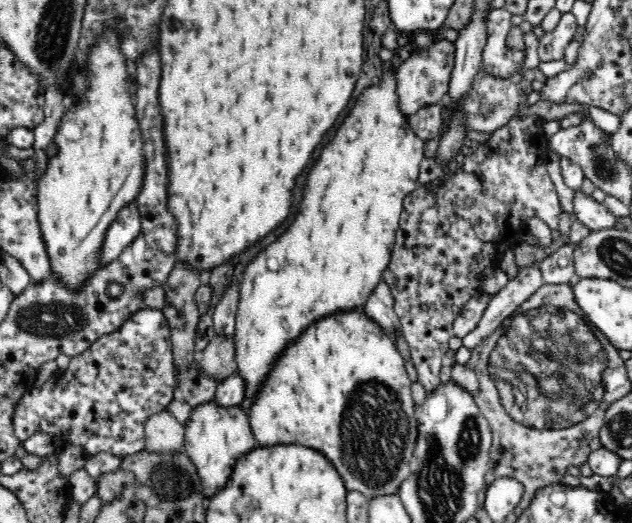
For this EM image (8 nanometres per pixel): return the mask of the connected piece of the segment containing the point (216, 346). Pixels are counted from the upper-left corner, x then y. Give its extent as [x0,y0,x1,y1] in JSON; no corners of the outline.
[199,332,238,382]

